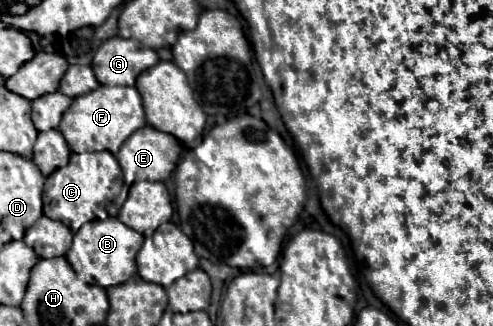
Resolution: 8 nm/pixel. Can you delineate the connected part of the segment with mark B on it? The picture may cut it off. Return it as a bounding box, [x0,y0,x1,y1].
[65,218,143,288]

